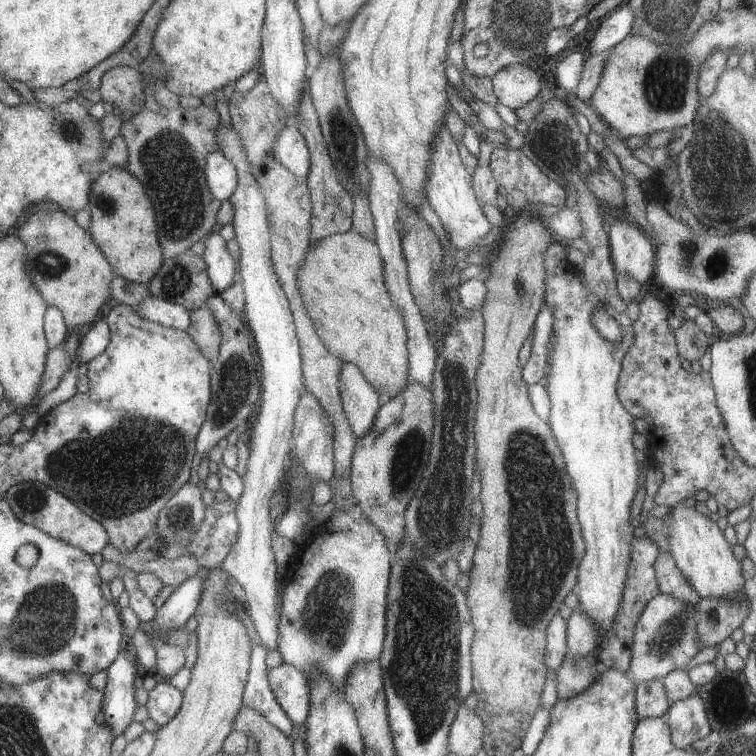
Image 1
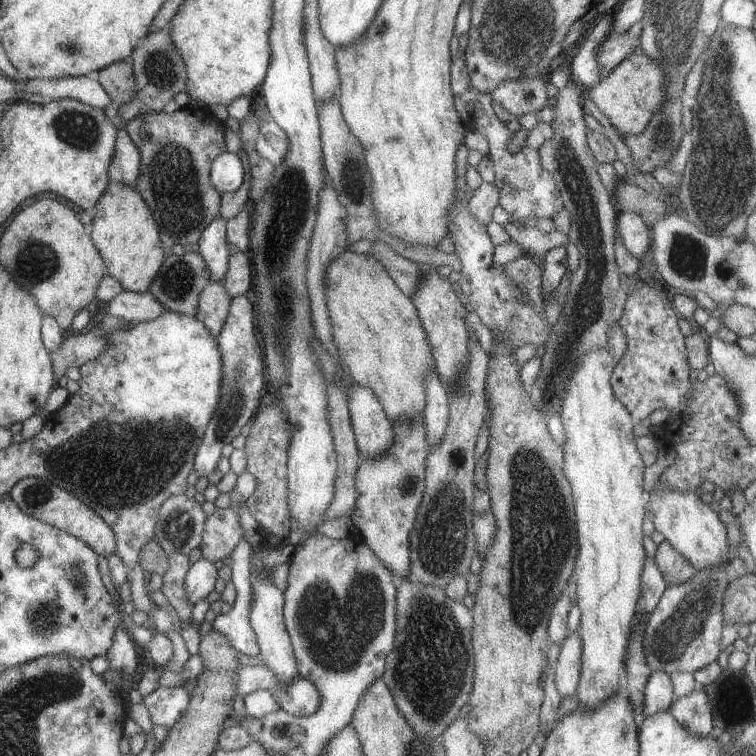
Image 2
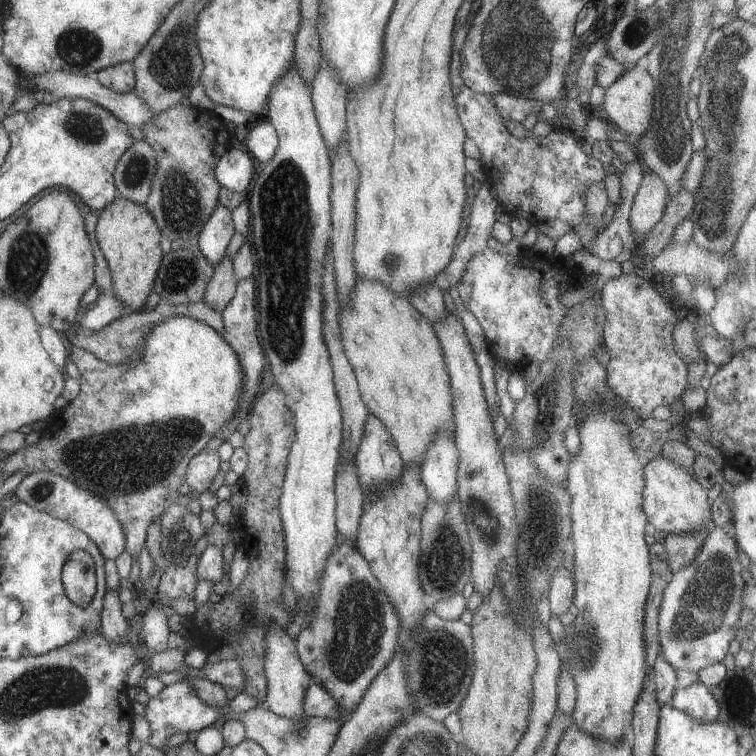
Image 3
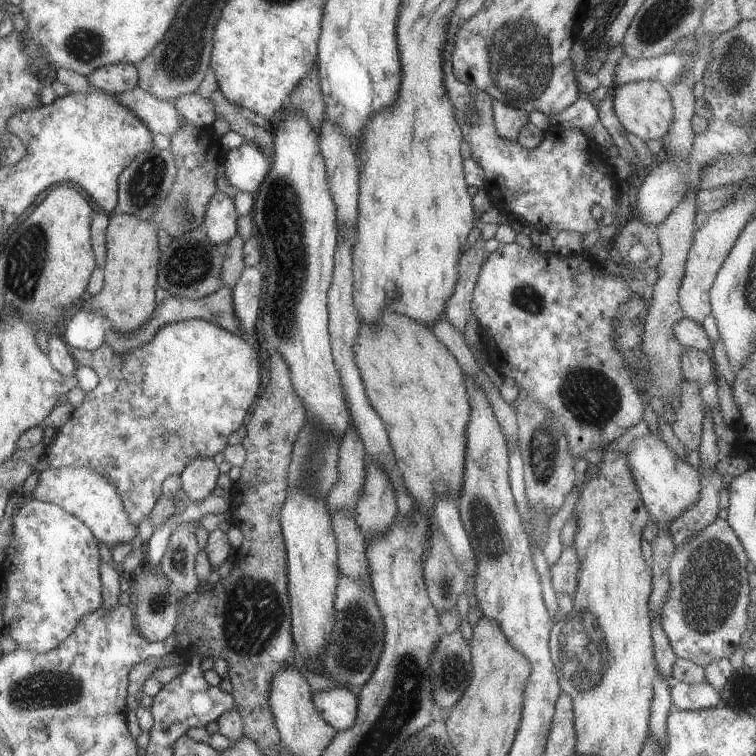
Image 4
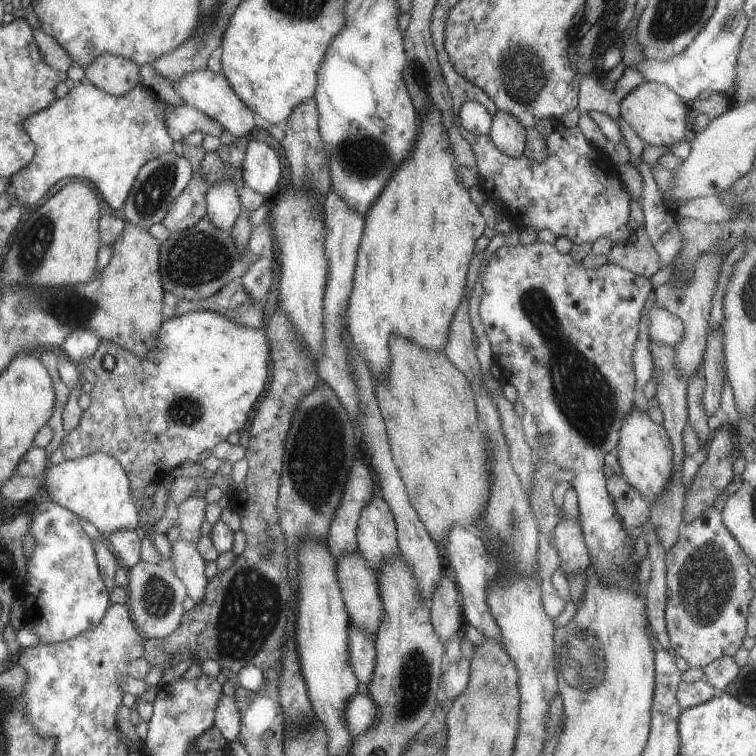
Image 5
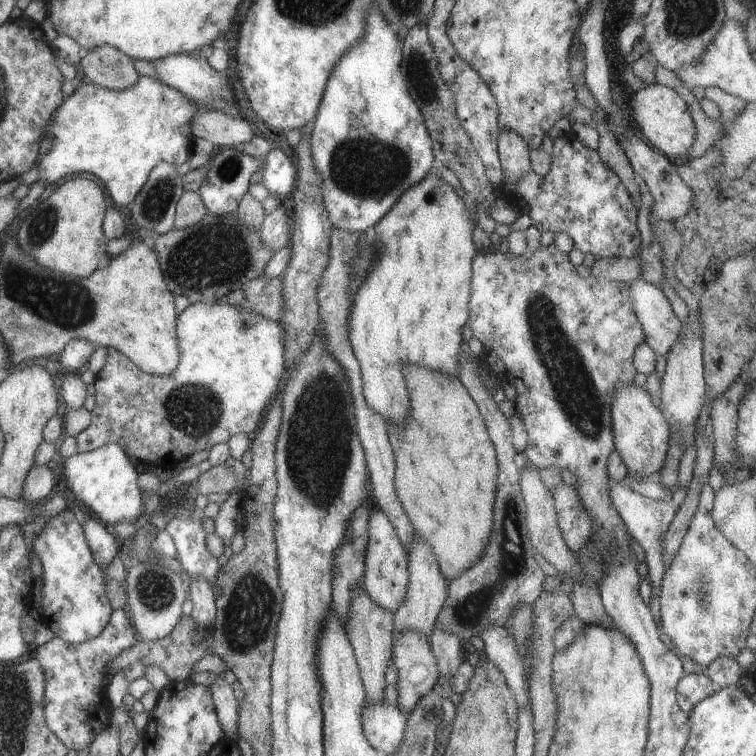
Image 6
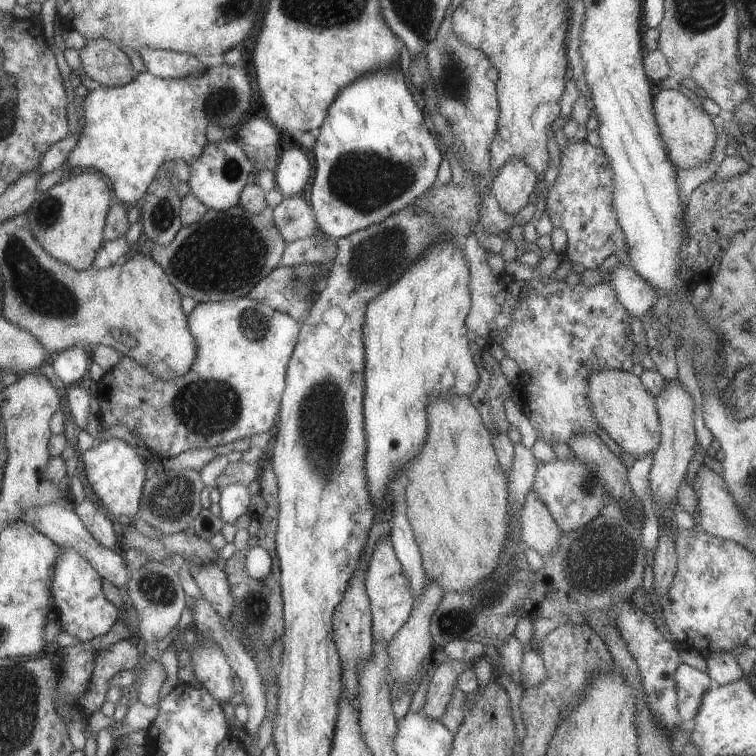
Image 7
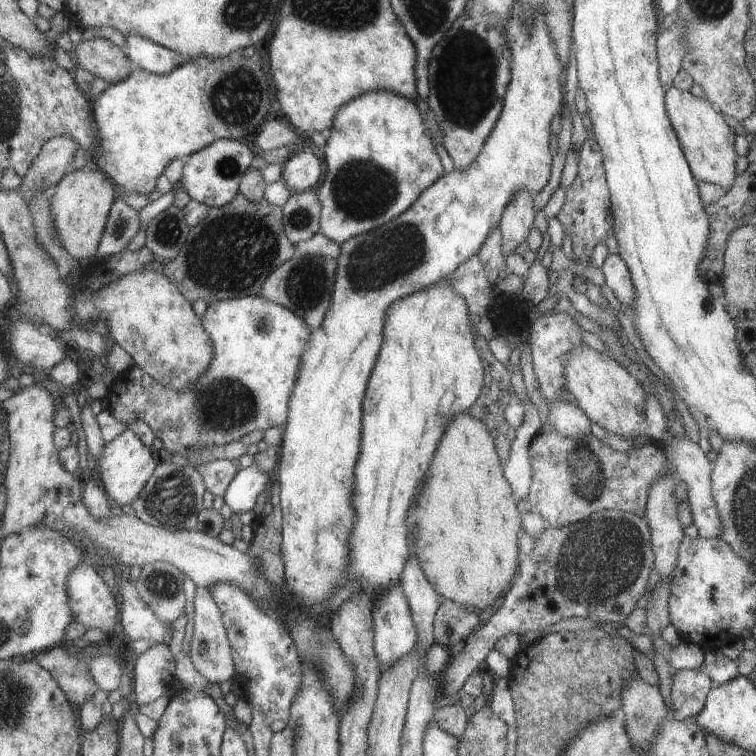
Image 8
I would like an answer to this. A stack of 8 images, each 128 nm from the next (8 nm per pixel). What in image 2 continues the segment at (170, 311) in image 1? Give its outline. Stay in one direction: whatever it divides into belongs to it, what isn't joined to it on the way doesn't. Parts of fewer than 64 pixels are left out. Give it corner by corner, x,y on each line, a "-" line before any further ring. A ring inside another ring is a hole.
122,291
113,296
106,307
107,316
125,322
147,322
167,311
148,291
141,294

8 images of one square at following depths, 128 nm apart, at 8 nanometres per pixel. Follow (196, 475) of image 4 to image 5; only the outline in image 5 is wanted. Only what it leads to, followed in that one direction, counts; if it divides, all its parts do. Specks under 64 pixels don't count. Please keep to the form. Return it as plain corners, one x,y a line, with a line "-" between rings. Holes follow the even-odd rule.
196,494
189,495
189,498
176,505
178,508
178,520
174,526
179,529
177,539
196,543
196,540
201,536
199,526
204,520
205,505
203,495

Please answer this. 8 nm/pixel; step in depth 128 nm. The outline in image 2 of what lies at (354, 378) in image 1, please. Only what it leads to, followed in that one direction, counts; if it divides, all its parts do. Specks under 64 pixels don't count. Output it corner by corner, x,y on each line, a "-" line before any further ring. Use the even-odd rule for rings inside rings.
350,382
346,407
357,448
364,459
380,455
392,443
392,426
373,391

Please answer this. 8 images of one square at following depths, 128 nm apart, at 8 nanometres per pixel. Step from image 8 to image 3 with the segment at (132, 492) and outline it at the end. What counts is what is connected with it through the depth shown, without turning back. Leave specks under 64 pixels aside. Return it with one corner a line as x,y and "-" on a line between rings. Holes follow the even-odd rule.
41,471
28,473
11,491
10,497
78,528
95,543
104,559
114,560
124,550
123,529
117,522
114,512
111,512
106,502
87,489
75,486
75,483
70,480
53,473
42,473

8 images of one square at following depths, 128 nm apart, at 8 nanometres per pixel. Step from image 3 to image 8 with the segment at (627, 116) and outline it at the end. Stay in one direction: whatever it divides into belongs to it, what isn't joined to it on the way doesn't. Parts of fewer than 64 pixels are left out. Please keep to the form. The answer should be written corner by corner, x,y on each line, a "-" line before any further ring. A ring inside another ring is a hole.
672,86
664,92
663,104
694,179
718,184
727,190
737,175
734,166
737,155
733,151
736,135
723,122
721,113
706,99
697,98
689,91
680,91

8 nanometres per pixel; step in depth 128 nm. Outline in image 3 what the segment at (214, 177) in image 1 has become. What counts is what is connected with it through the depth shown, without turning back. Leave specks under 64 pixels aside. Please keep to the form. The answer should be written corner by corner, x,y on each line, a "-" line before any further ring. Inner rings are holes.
230,147
215,163
214,175
217,182
231,192
246,194
256,177
253,159
248,151

